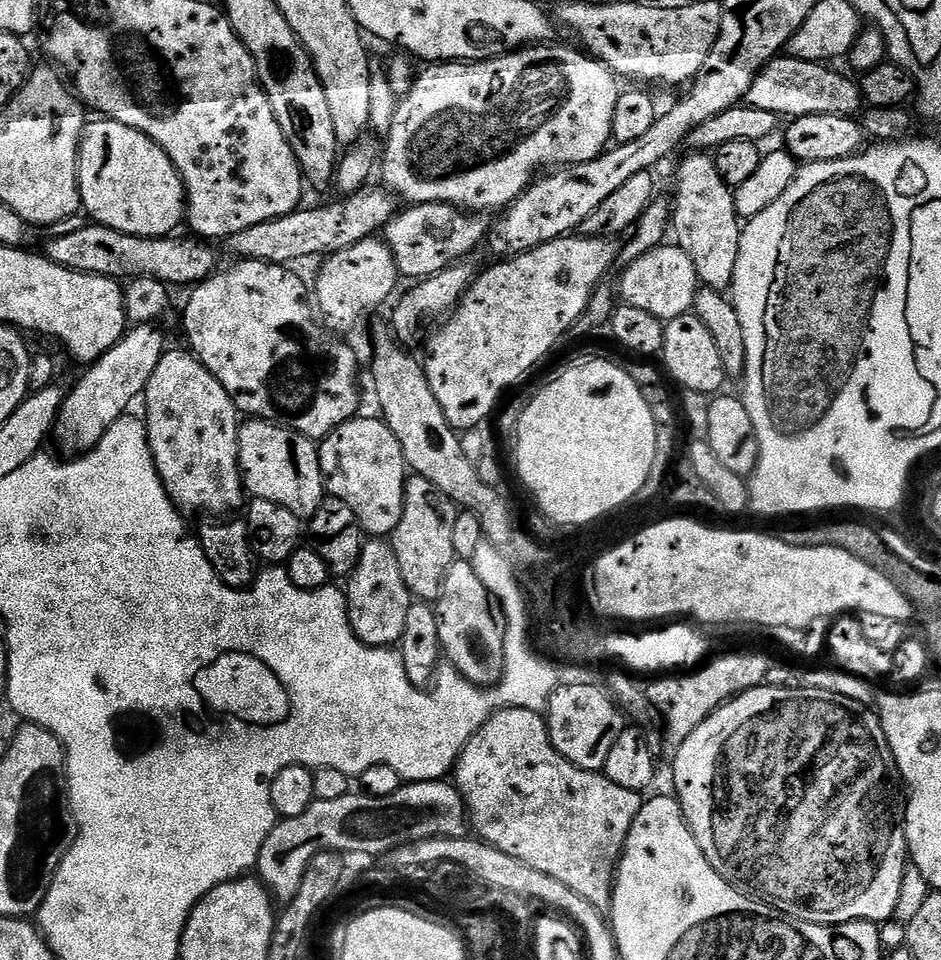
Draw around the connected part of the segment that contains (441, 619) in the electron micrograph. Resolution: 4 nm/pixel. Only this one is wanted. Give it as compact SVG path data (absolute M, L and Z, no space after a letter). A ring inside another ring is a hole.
M457 559L448 567L444 585L440 591L440 599L435 601L436 617L438 618L438 638L447 663L457 668L471 684L478 688L491 688L498 684L504 676L504 630L501 621L492 613L494 600L489 596L486 586L475 574L471 560Z

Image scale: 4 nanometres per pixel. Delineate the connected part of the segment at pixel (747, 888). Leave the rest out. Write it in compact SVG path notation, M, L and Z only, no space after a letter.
M793 686L793 688L768 687L751 688L745 692L741 692L739 696L732 697L732 699L728 700L718 710L714 710L714 714L710 714L710 718L706 718L706 722L702 722L702 726L698 726L698 730L694 730L694 734L690 734L690 738L686 738L675 749L676 761L672 764L672 784L676 787L674 796L680 802L680 811L684 814L684 820L688 823L688 829L694 834L694 838L698 842L702 854L706 854L710 866L727 884L732 884L735 888L740 889L744 895L751 896L753 900L759 900L762 904L768 904L771 908L777 908L782 914L804 920L808 924L845 924L851 920L868 920L871 924L879 926L885 920L893 919L896 915L896 907L898 906L898 890L902 890L902 874L910 860L908 843L906 842L906 834L904 833L906 792L902 787L900 773L896 771L896 759L892 757L892 751L888 745L886 734L882 730L882 722L879 715L869 705L854 702L842 694L830 694L826 690L810 690L809 688L799 686Z

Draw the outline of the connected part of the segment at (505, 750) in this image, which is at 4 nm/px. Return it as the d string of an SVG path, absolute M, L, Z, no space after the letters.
M501 708L493 712L482 727L460 751L454 769L454 783L464 805L468 807L471 827L475 835L490 846L558 878L574 894L582 894L601 910L612 903L612 886L616 883L616 869L624 855L624 843L630 826L640 813L641 793L626 790L606 778L603 772L591 772L574 766L552 744L545 717L525 708Z

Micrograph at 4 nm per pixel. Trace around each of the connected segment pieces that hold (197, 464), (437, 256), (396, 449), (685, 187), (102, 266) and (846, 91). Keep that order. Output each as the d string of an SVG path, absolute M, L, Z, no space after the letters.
M165 351L158 366L154 366L154 374L150 374L150 382L146 382L144 387L142 405L144 404L143 415L148 426L148 445L160 481L177 509L185 513L232 514L235 513L232 511L240 503L241 507L246 500L244 478L240 474L238 458L238 438L242 420L236 411L236 404L230 398L230 394L226 394L222 382L218 382L218 378L214 378L214 374L210 374L210 370L206 370L206 366L202 366L202 362L196 359L191 351L183 351Z
M414 204L397 211L396 216L382 229L382 239L390 246L396 259L396 265L401 277L409 281L419 282L425 276L433 276L446 270L451 264L459 264L469 259L468 255L479 246L488 232L488 224L483 215L469 214L463 208L456 208L452 204Z
M360 414L342 422L342 426L338 426L330 435L319 441L320 469L324 475L327 495L342 498L342 502L346 502L346 506L350 506L350 510L358 514L360 527L369 537L388 538L395 532L398 522L402 522L406 465L402 446L398 446L398 438L394 438L394 430L390 430L390 426L386 426L383 419L375 415L374 417L364 415Z
M688 154L676 172L676 201L671 201L671 231L676 232L675 247L690 254L701 285L727 293L734 282L734 266L738 266L741 221L736 214L733 189L718 174L715 159L708 154Z
M88 222L85 223L82 230L77 230L74 234L65 234L63 238L48 240L46 255L48 259L55 262L58 266L66 266L75 272L85 272L95 276L110 276L117 282L128 282L135 277L148 277L150 279L158 279L169 286L175 286L175 284L195 286L208 279L213 272L217 271L216 252L212 249L215 247L209 246L200 238L191 238L192 240L172 239L176 238L173 238L171 235L131 236L95 222Z
M781 54L756 75L746 102L758 110L770 110L778 118L795 118L810 114L852 116L856 111L861 111L862 97L859 83L851 75L848 76L835 72L832 66L825 66L823 63L796 60L792 56Z

